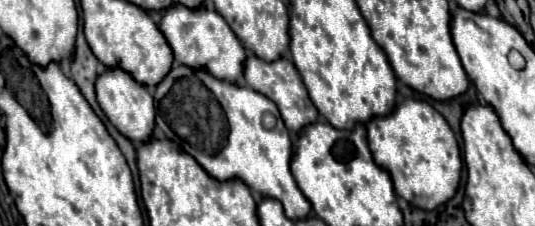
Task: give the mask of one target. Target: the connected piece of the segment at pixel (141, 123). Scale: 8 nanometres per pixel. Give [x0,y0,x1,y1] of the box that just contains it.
[95,68,155,142]

